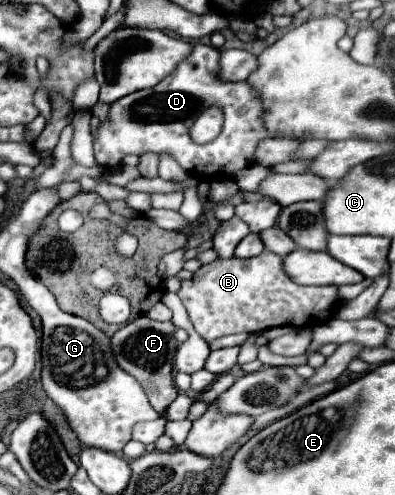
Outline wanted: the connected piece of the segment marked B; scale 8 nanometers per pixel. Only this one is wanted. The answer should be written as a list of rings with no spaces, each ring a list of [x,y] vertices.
[[[264,251],[250,259],[216,259],[202,265],[192,279],[182,281],[178,291],[196,333],[204,341],[214,341],[230,333],[254,333],[268,327],[324,323],[338,303],[338,287],[306,287],[294,283],[282,269],[282,257]]]

